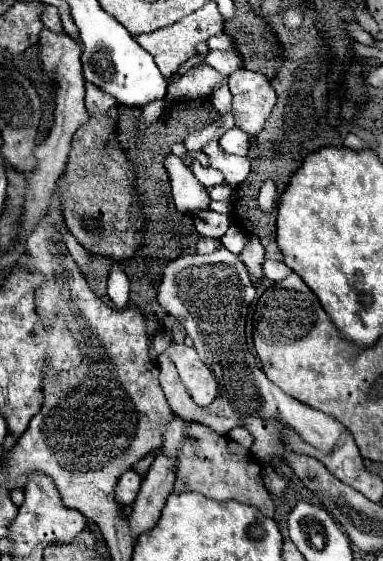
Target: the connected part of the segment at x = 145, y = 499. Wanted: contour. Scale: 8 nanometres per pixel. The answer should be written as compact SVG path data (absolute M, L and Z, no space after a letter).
M158 449L154 465L148 469L146 477L142 479L140 493L134 501L134 509L128 517L130 531L134 541L148 529L152 529L162 513L162 507L166 503L166 497L172 493L174 485L174 473L172 473L172 461L168 461L162 455L162 449Z

